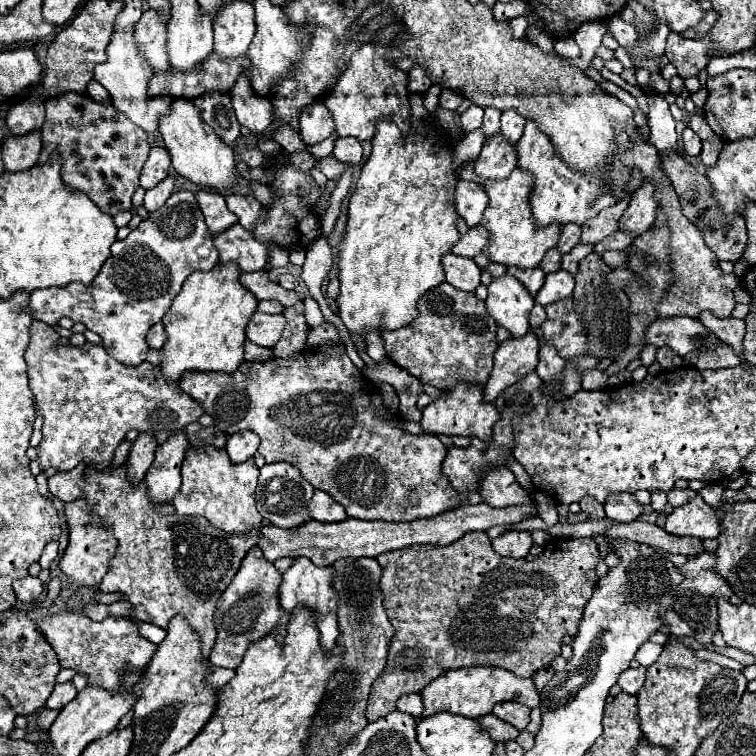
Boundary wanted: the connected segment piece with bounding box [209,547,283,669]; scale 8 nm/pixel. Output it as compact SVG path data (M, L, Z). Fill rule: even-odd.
M259 547L251 549L247 557L241 561L239 573L233 577L231 585L227 587L227 593L223 593L221 603L215 611L215 629L217 629L217 643L211 651L209 661L215 667L225 667L225 669L237 669L241 665L241 659L247 651L247 647L267 635L271 635L283 615L279 609L279 597L277 589L281 583L283 575L277 571L277 567L267 561L261 553Z

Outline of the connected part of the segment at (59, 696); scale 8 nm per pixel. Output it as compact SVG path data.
M69 681L69 683L63 683L63 685L57 683L55 689L53 689L53 693L51 693L51 697L49 697L47 703L45 703L45 709L55 709L55 711L59 711L59 709L63 709L69 701L73 701L75 695L77 695L77 689L73 687L71 681Z

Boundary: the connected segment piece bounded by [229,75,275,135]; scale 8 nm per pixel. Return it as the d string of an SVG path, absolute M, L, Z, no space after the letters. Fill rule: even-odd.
M239 77L235 89L229 93L233 101L233 109L243 127L247 127L253 135L263 135L273 127L275 107L267 97L259 97L251 93L251 85L247 77Z

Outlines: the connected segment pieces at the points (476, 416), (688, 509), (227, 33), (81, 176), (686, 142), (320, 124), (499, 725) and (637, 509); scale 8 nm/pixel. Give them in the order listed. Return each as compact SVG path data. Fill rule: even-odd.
M459 383L457 387L441 393L441 397L429 403L423 409L421 427L423 433L429 435L449 435L449 437L477 437L481 441L491 441L493 425L501 419L493 403L483 403L483 387L481 385L465 385Z
M697 495L687 505L673 509L665 521L665 531L679 537L691 535L699 539L717 539L721 533L721 521L717 511Z
M235 1L225 5L219 11L219 17L213 21L213 29L215 29L215 53L223 59L237 59L243 57L247 53L247 47L255 35L255 13L253 13L253 5L245 3L245 1Z
M79 93L51 97L45 101L45 109L47 115L41 129L43 151L39 163L45 163L53 153L59 153L63 159L61 179L67 189L85 193L107 215L129 211L133 193L139 187L141 169L151 151L147 133L113 107L103 107Z
M689 127L683 131L681 141L683 141L683 147L685 147L687 155L699 155L701 153L701 139Z
M313 103L307 105L301 113L301 139L305 145L313 145L313 143L321 143L325 137L329 137L335 129L331 113L327 111L327 107L323 103Z
M493 713L481 717L479 723L489 731L491 739L493 739L495 743L507 743L507 741L513 741L513 739L519 735L519 729L515 729L513 725L503 723L503 721L497 719Z
M613 493L611 497L607 497L603 507L605 507L605 515L611 521L619 521L619 523L635 521L641 515L641 505L635 501L631 493Z

